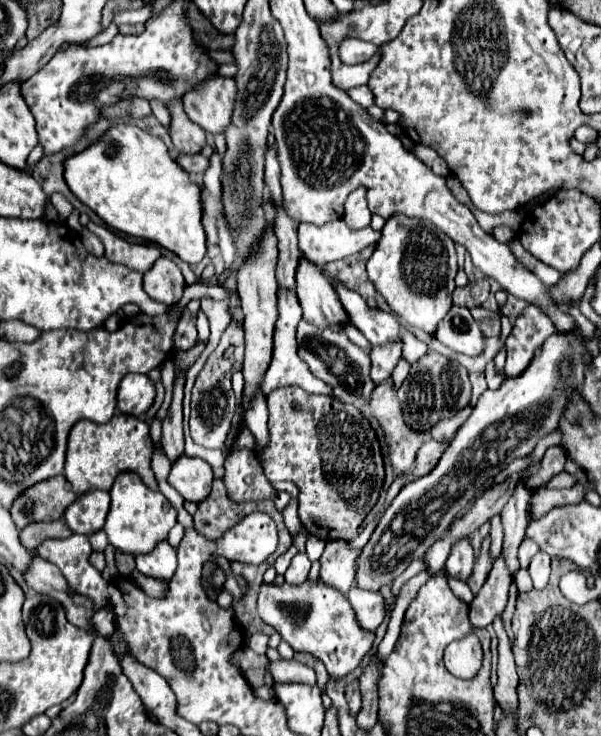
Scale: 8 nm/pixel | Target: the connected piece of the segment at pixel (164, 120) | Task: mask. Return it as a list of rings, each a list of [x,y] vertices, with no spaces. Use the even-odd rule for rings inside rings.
[[[151,101],[151,107],[153,107],[153,115],[157,117],[157,121],[165,127],[165,129],[169,129],[169,111],[167,111],[167,107],[163,105],[159,105],[157,101]]]

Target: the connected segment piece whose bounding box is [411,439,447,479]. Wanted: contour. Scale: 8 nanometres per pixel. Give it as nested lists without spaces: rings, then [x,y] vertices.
[[[427,439],[421,449],[417,451],[417,459],[415,459],[415,469],[411,471],[413,479],[419,479],[423,475],[429,473],[429,469],[433,469],[437,465],[437,459],[443,455],[447,443],[441,447],[439,443],[435,443],[433,439]]]

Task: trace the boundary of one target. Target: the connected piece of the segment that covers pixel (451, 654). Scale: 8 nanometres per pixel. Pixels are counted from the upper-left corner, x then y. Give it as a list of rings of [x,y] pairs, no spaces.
[[[465,637],[459,641],[453,641],[445,649],[445,667],[449,673],[453,673],[459,679],[471,679],[479,671],[483,653],[481,643],[477,637]]]

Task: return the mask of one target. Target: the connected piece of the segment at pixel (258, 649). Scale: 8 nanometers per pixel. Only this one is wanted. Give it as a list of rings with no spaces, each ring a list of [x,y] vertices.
[[[256,632],[251,635],[248,647],[257,654],[263,655],[266,653],[269,638],[268,635],[265,635],[262,632]]]

